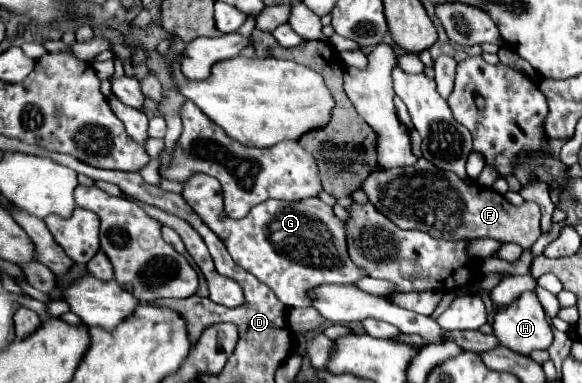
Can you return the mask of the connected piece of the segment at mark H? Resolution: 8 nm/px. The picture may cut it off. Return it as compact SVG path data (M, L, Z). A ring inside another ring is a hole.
M525 291L513 303L497 309L497 313L493 317L493 333L497 335L497 339L501 341L503 347L509 347L511 351L521 353L521 355L529 355L535 349L549 349L549 345L553 341L545 311L533 291Z

